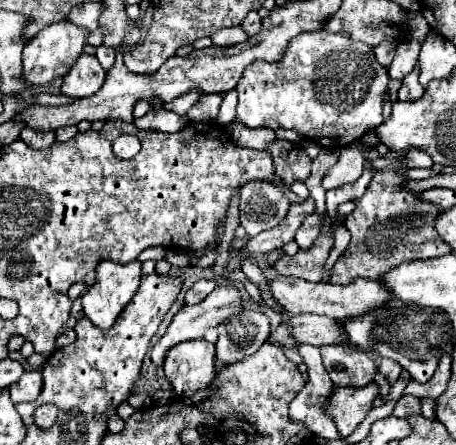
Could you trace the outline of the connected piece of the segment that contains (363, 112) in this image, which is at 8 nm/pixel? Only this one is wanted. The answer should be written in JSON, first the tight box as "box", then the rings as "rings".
{"box":[236,30,388,150],"rings":[[[318,30],[314,34],[298,34],[286,48],[284,56],[276,64],[254,62],[244,70],[242,80],[236,86],[238,92],[238,122],[248,128],[288,128],[314,140],[322,148],[340,150],[360,140],[368,130],[374,130],[384,122],[382,106],[388,92],[388,68],[376,62],[370,46],[362,42],[350,42],[346,34],[328,34]]]}

